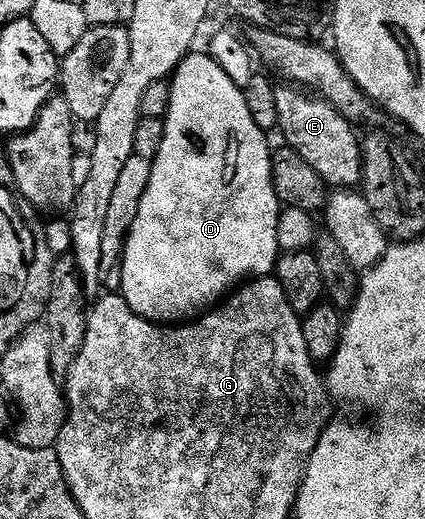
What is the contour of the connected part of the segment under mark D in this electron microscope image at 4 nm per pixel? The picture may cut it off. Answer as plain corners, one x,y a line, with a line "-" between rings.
191,53
187,55
186,58
182,60
182,64
180,64
180,66
174,70
172,82
170,83
170,89
170,108
168,109
164,118
164,122
166,124
166,128
164,129
164,141
160,141
160,153
152,161
152,181
148,181
148,189
144,193
144,201
140,201
140,213
136,213
136,221
132,225
130,234
126,237
124,250
120,256
120,276
122,275
122,288
120,288
120,294
122,298
128,301
128,305
135,311
135,313
137,313
140,317
149,319
150,322
157,323
159,325
182,325
187,321
197,320
199,317
205,315
207,311
219,306
219,304
223,302
224,296
231,289
245,284
247,281
253,281
269,276
271,272
277,268
280,258
280,252
278,250
278,226
280,225
280,217
282,216
284,206
281,200
278,199
277,189
274,187
274,160
272,158
272,146
270,147
269,141
266,140
269,139
267,132
262,131
260,129
260,125
256,125
256,121
252,117
252,109
248,109
248,101
246,100
245,90
243,90
241,87
238,87
236,85
236,81
232,81
232,77
228,77
228,73
224,73
224,69
220,69
220,65
216,65
216,61
213,59
213,57
208,53
202,53
202,55

